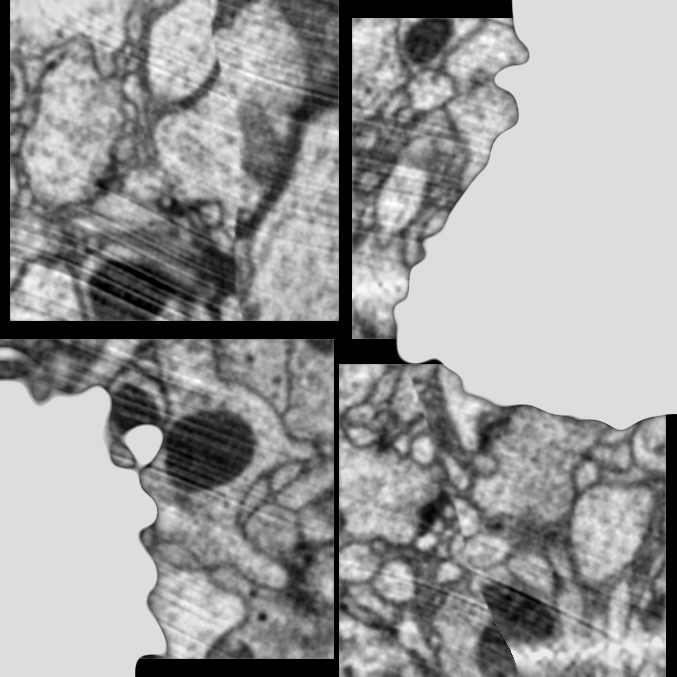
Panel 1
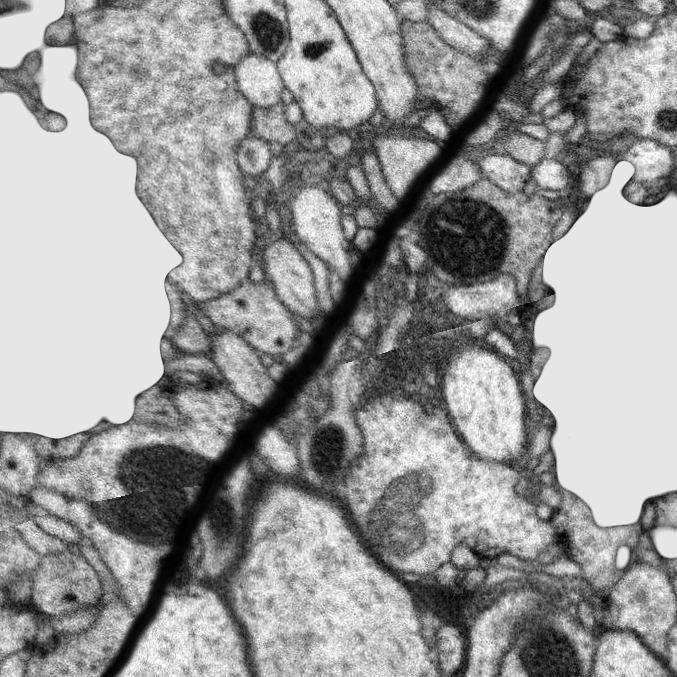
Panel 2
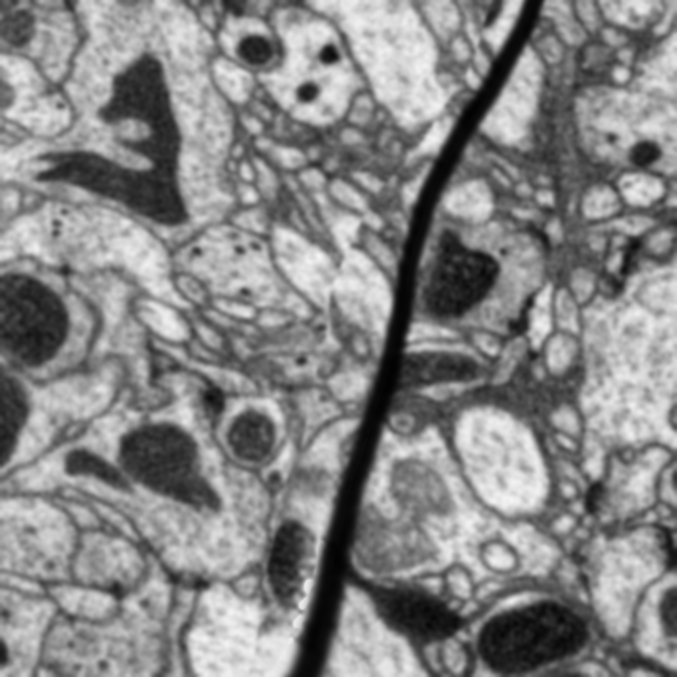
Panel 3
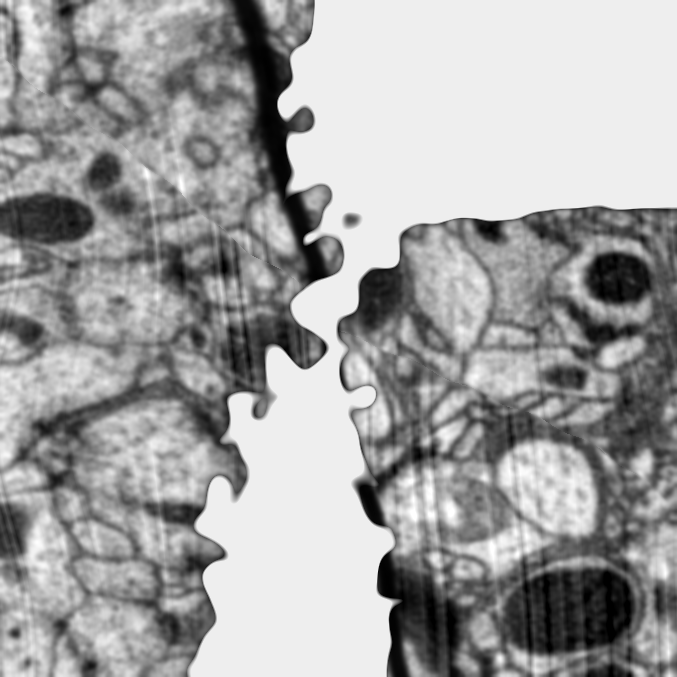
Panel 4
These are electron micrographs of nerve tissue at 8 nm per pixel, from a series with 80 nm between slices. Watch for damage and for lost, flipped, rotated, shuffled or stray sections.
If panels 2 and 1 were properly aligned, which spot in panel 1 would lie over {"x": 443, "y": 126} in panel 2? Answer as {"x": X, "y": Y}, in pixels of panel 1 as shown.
{"x": 567, "y": 481}

